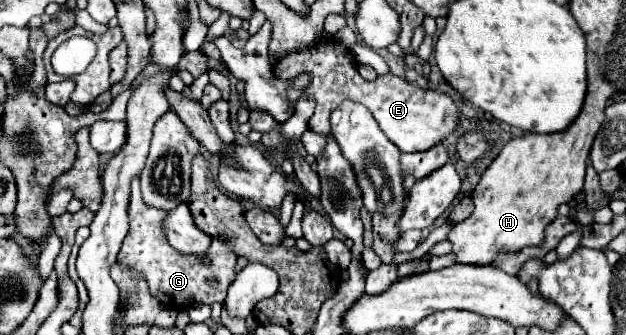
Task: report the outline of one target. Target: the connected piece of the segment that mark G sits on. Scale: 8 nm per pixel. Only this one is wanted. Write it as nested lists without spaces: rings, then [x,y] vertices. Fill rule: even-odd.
[[[132,179],[132,193],[130,193],[130,205],[128,205],[128,217],[130,217],[130,231],[122,243],[118,261],[124,265],[130,265],[136,273],[144,275],[150,287],[152,297],[156,297],[160,303],[168,307],[188,309],[198,303],[222,303],[226,299],[228,285],[234,281],[234,265],[236,265],[236,253],[228,245],[226,239],[214,239],[212,241],[212,263],[204,267],[202,263],[196,263],[196,259],[184,259],[184,255],[176,255],[172,251],[172,245],[166,239],[166,233],[162,231],[162,219],[166,219],[164,211],[152,209],[142,201],[140,195],[140,179]],[[214,279],[214,285],[208,285],[208,281]]]

